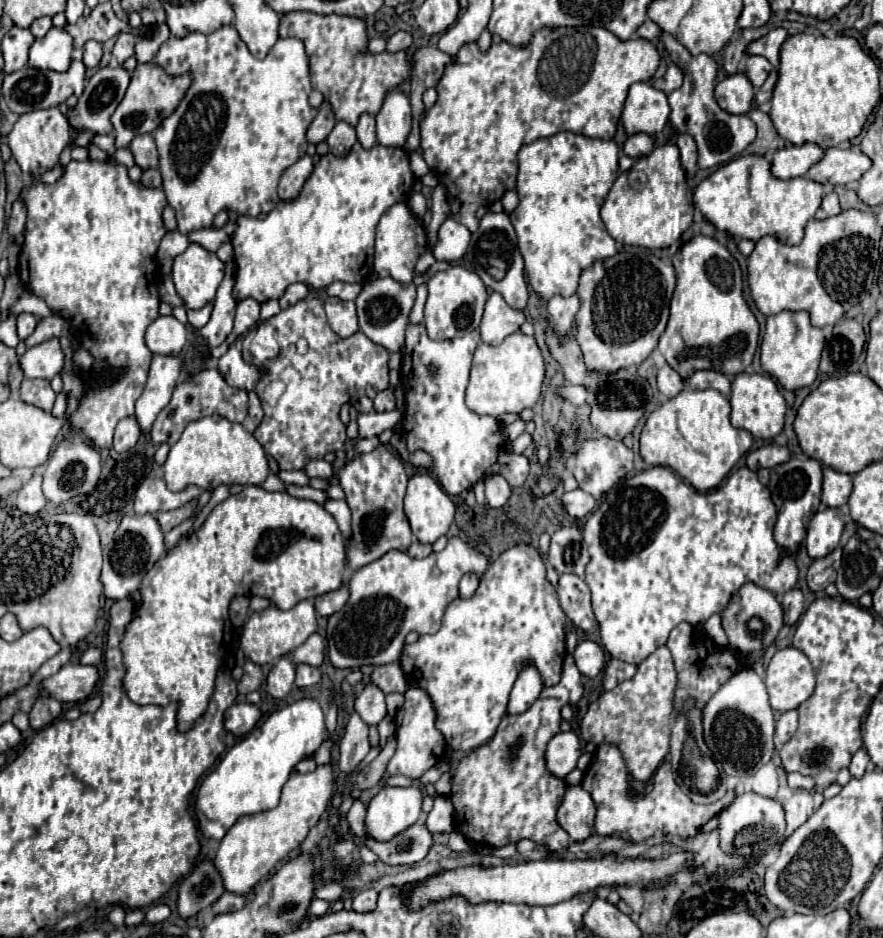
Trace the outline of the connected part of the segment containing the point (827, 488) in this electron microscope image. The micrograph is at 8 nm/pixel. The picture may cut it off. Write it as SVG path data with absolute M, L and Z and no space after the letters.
M823 468L823 494L821 502L831 508L847 504L853 490L853 480L849 474L837 472L833 468Z

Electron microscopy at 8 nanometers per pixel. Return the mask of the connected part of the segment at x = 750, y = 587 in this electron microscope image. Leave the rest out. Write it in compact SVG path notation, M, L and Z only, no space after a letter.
M747 582L731 596L727 608L721 612L721 622L729 638L729 646L733 650L747 654L753 650L769 648L775 642L779 630L783 628L783 608L779 606L771 590L765 590L765 588L755 586L753 582Z

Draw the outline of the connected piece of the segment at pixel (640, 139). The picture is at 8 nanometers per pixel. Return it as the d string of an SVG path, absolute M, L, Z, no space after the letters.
M633 134L627 138L623 146L623 152L633 160L651 154L651 150L653 150L653 138L649 134Z

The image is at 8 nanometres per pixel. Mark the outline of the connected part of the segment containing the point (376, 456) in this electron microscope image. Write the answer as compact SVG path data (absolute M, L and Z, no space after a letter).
M381 444L373 452L361 454L355 460L347 462L339 470L337 478L353 512L353 538L347 540L347 566L351 570L359 570L393 548L407 552L413 534L403 512L407 472L399 456Z

